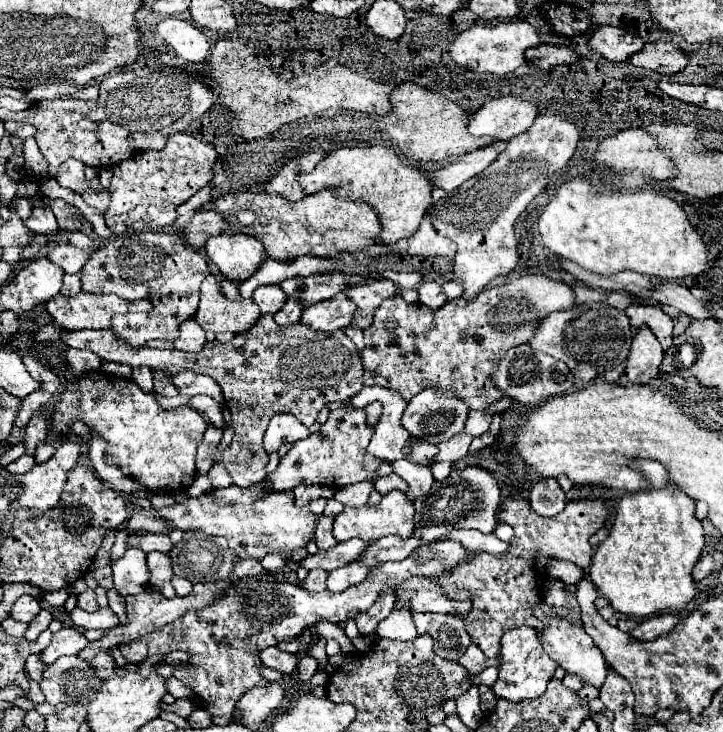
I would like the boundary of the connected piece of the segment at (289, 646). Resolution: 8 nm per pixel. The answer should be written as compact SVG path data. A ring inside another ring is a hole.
M304 632L302 638L294 638L294 640L290 640L290 642L280 642L278 648L282 651L294 652L294 654L296 654L296 652L306 652L308 646L312 644L310 640L312 640L312 634L310 634L310 632Z

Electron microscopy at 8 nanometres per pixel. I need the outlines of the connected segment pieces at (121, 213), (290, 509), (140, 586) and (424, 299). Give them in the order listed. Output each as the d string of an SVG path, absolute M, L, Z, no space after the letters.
M170 134L166 140L166 146L162 150L144 150L140 154L134 154L132 158L116 164L112 168L114 176L110 182L110 194L112 194L112 202L104 212L106 218L106 226L114 232L114 234L124 234L128 230L136 230L136 232L154 232L156 228L164 228L170 226L178 214L176 214L176 206L184 204L188 198L192 198L200 188L208 186L208 182L212 180L212 168L218 160L218 152L214 150L212 144L204 144L198 138L192 138L188 134Z
M262 482L250 488L238 488L230 484L228 488L216 488L198 498L188 498L182 504L172 504L158 514L170 522L172 528L182 532L202 530L212 536L224 536L230 544L230 550L240 558L262 560L266 554L282 550L288 556L294 548L304 548L314 534L316 516L310 508L296 508L292 502L292 492L270 492L264 498L258 498Z
M128 548L126 554L112 564L114 570L114 588L118 594L140 594L148 586L148 566L146 566L146 554L138 548Z
M424 280L418 286L418 294L420 294L420 302L426 304L428 308L432 308L432 310L438 310L448 300L446 294L442 292L442 286L438 282L434 282L434 280Z

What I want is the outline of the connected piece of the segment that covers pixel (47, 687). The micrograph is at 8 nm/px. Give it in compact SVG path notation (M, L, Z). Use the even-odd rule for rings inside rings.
M76 656L58 658L52 666L46 666L40 688L46 696L46 702L52 706L64 704L88 704L96 690L100 688L100 678L92 674L92 668L78 660Z

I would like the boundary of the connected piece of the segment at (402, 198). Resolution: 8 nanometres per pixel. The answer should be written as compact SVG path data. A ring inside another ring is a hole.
M386 146L332 150L312 172L300 174L298 184L306 196L318 190L332 190L344 200L370 204L382 224L380 234L374 238L376 244L394 244L400 238L410 238L432 202L432 184L428 182L428 176L416 168L404 166L404 160Z

